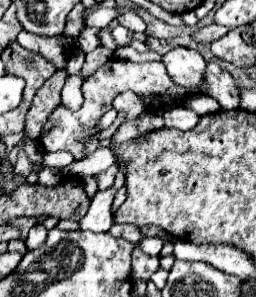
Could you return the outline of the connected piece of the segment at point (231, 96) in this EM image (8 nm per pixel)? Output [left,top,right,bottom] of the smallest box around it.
[200,62,238,110]

